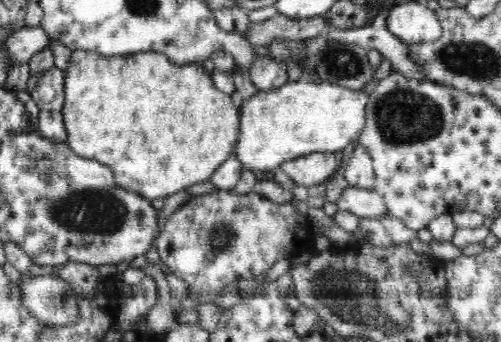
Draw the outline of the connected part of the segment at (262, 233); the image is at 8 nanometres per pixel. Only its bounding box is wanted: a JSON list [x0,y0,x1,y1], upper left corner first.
[156,189,316,303]

